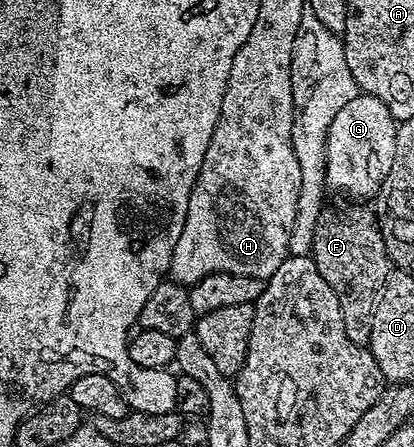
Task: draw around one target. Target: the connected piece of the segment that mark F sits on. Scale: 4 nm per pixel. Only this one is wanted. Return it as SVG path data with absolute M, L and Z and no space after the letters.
M344 209L341 213L325 212L316 223L310 256L318 267L322 279L326 279L334 295L338 295L338 303L342 307L346 323L346 335L350 335L350 339L356 345L367 346L370 331L374 331L376 302L380 300L380 293L384 289L384 284L388 282L390 272L388 249L384 246L384 237L380 233L379 224L374 220L373 210L372 213L368 209Z

